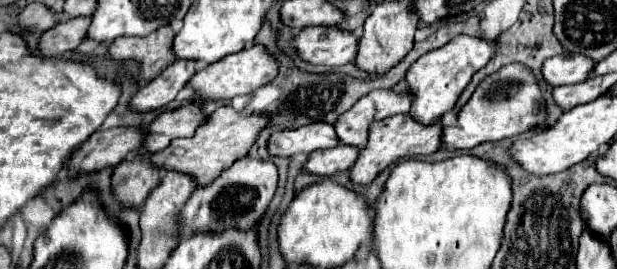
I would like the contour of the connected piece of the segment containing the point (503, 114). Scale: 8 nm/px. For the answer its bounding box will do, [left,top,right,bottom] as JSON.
[442,63,546,149]

